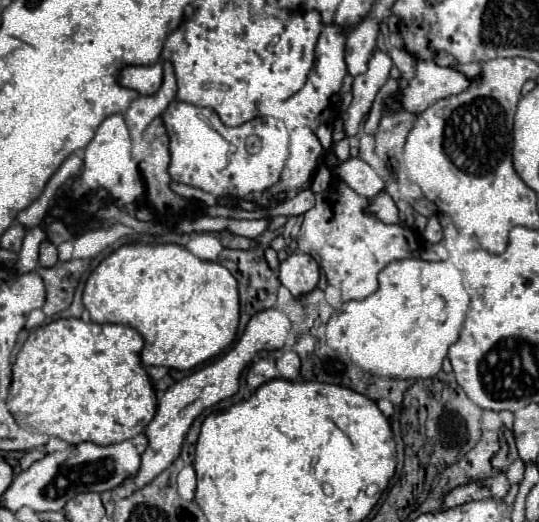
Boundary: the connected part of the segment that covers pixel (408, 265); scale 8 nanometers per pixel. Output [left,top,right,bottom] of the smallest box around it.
[325,258,471,378]

